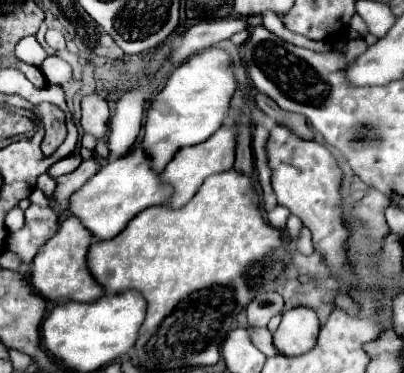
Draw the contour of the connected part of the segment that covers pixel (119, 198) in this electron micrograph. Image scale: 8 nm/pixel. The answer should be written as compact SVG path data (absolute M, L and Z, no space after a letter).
M134 144L134 152L130 152L124 158L110 160L100 172L90 178L82 188L78 188L70 200L66 210L82 220L82 226L92 232L96 240L110 240L118 232L124 230L124 226L142 210L150 206L158 206L164 202L164 198L170 194L170 190L160 182L158 174L152 172L148 158L140 150L140 144Z

